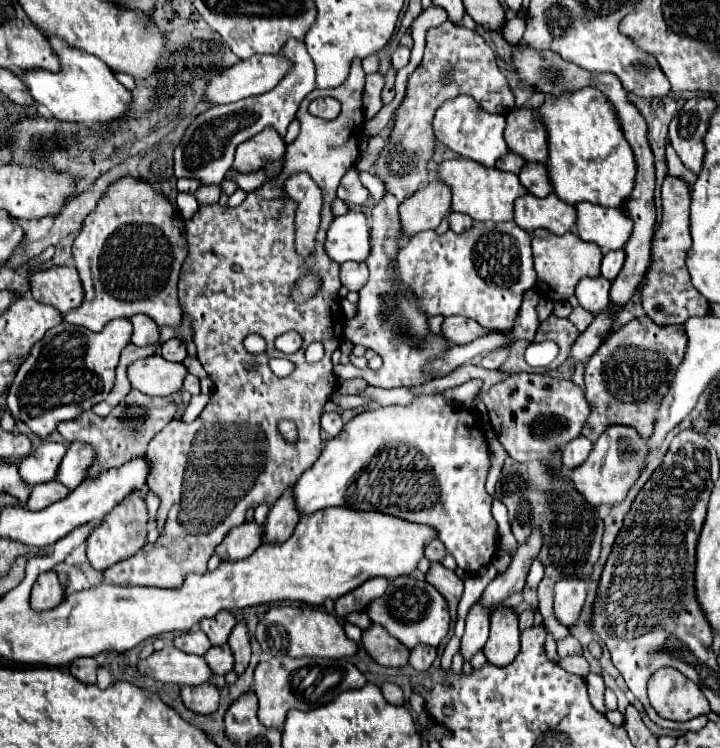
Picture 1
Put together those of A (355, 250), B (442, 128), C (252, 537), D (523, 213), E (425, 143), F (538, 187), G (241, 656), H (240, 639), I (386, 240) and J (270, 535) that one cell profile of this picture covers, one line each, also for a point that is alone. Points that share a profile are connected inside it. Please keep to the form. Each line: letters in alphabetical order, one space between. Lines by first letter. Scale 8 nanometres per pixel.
A
B
C
D
E
F
G H
I
J

